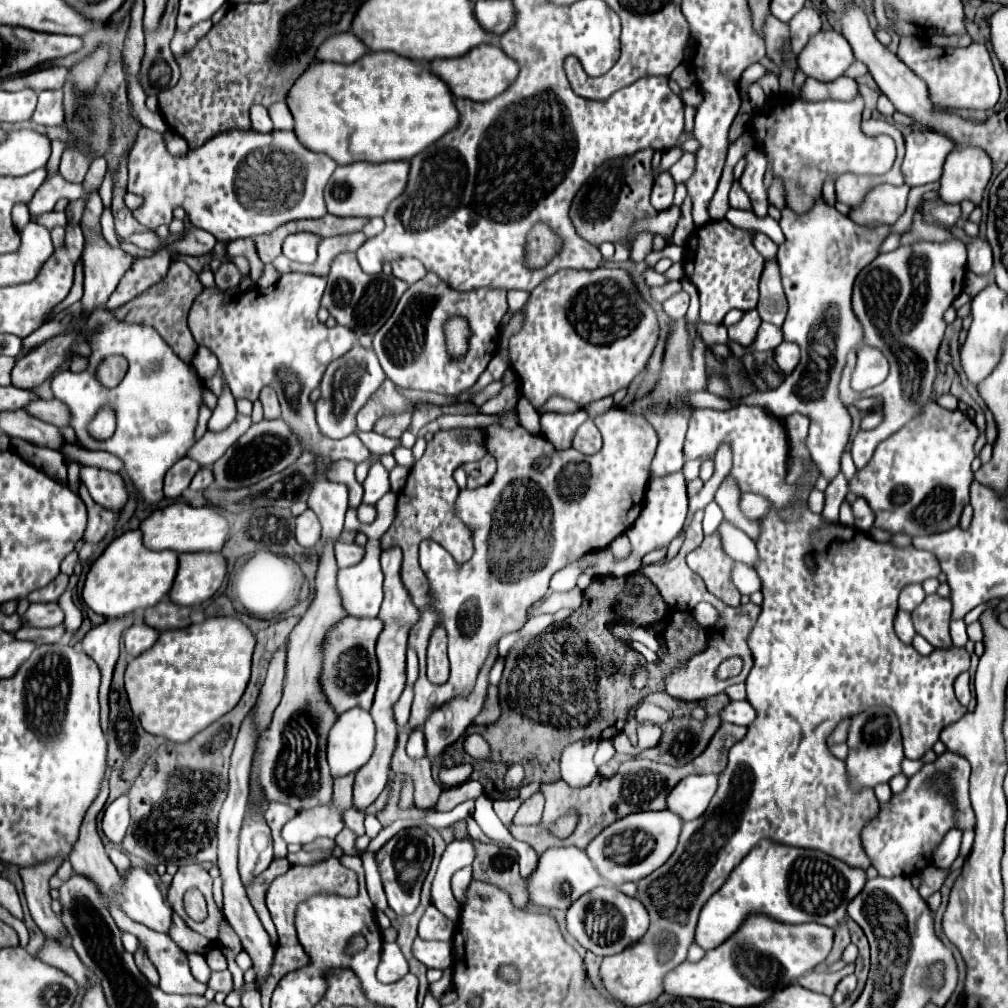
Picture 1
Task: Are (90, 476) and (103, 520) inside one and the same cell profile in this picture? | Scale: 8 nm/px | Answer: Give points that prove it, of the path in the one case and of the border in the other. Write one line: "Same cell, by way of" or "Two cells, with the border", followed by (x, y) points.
Two cells, with the border (82, 485), (85, 486), (90, 497), (99, 506), (118, 514)

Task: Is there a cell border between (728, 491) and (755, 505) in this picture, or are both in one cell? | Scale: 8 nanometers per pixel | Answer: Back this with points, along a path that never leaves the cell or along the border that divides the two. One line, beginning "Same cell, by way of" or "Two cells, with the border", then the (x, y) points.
Two cells, with the border (742, 492), (742, 496), (740, 497), (739, 502), (741, 512), (749, 520), (758, 520)

